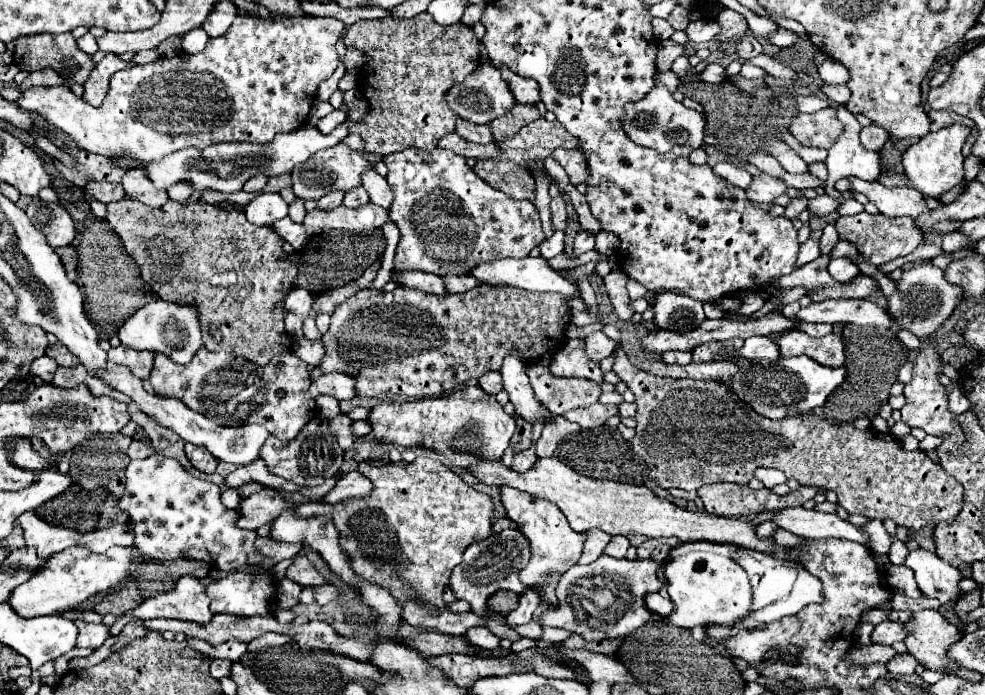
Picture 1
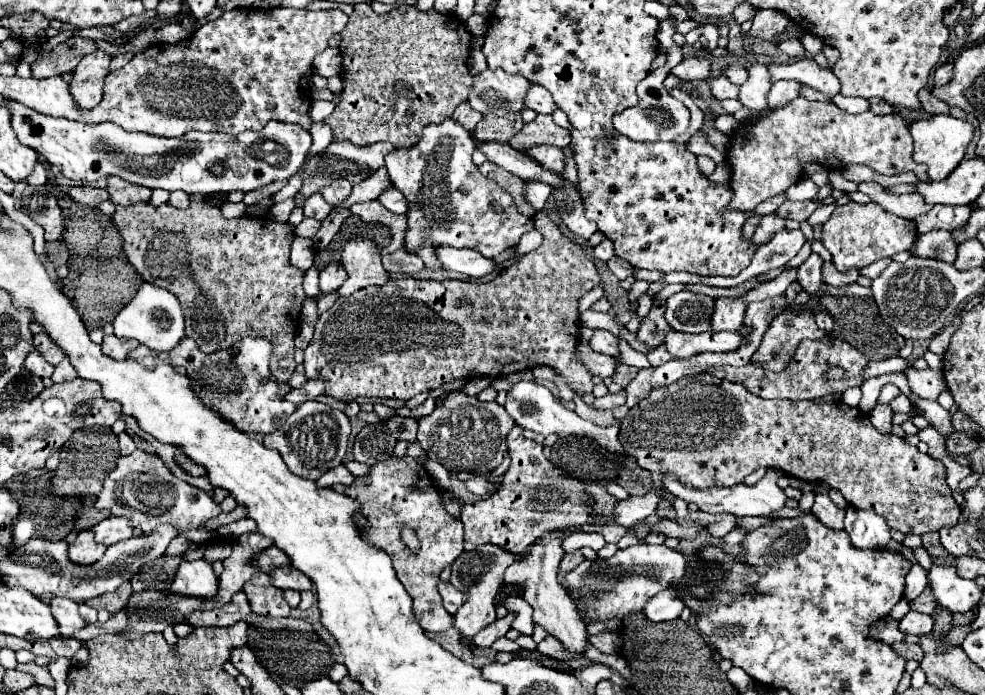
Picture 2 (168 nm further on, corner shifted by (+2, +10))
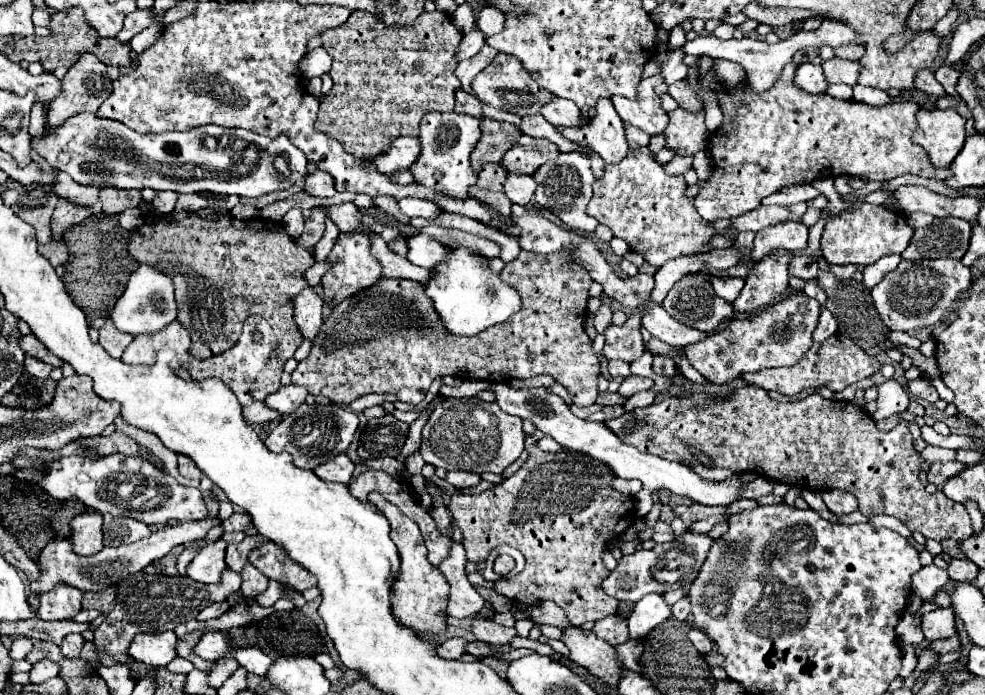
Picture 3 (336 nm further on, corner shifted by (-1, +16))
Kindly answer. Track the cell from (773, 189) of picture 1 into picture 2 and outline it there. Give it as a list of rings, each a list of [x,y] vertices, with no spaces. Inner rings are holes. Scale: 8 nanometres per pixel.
[[[796,98],[772,110],[768,118],[760,122],[740,126],[734,134],[726,162],[732,168],[730,188],[734,198],[730,208],[746,212],[754,210],[770,196],[786,192],[800,180],[806,162],[816,162],[830,170],[840,170],[848,164],[866,164],[888,176],[912,170],[922,182],[930,182],[926,166],[912,160],[912,136],[908,124],[900,116],[876,116],[870,110],[854,116],[840,110],[834,102],[810,102],[806,98]]]

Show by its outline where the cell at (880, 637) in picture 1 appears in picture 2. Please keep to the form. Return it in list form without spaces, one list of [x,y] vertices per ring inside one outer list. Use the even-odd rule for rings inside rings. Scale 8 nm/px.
[[[908,612],[904,618],[898,620],[898,630],[904,634],[928,634],[932,632],[932,616],[920,612]]]

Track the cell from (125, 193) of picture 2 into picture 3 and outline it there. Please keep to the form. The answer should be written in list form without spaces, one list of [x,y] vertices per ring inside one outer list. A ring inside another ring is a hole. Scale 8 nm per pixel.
[[[103,188],[99,194],[101,212],[103,214],[121,214],[127,208],[137,208],[141,202],[139,190],[117,190],[117,188]]]

